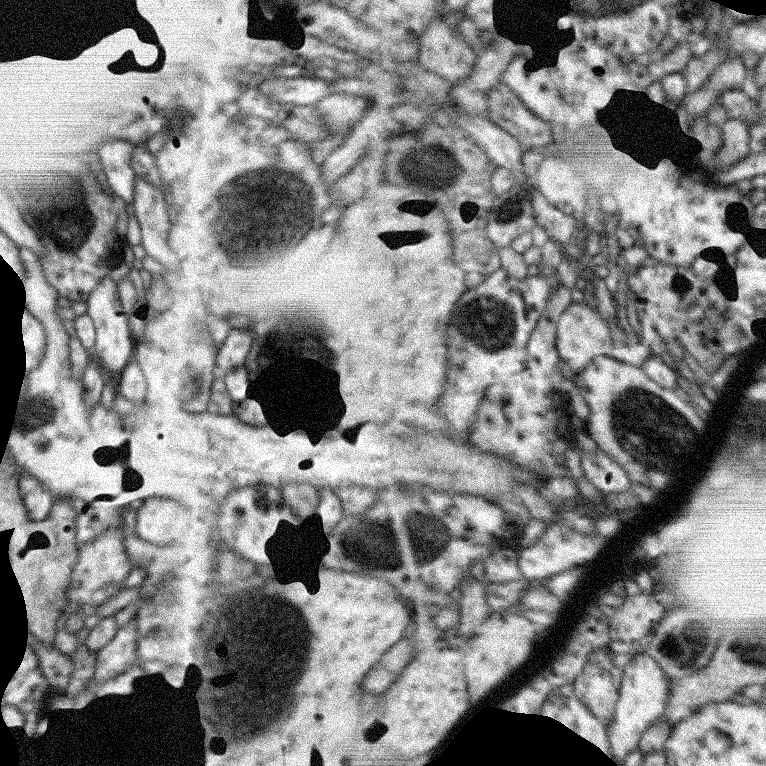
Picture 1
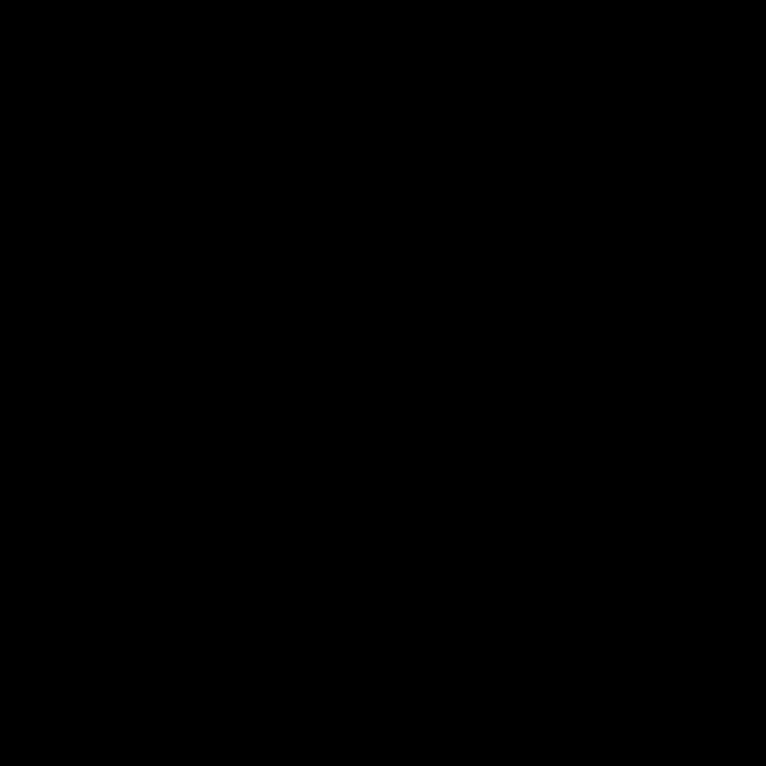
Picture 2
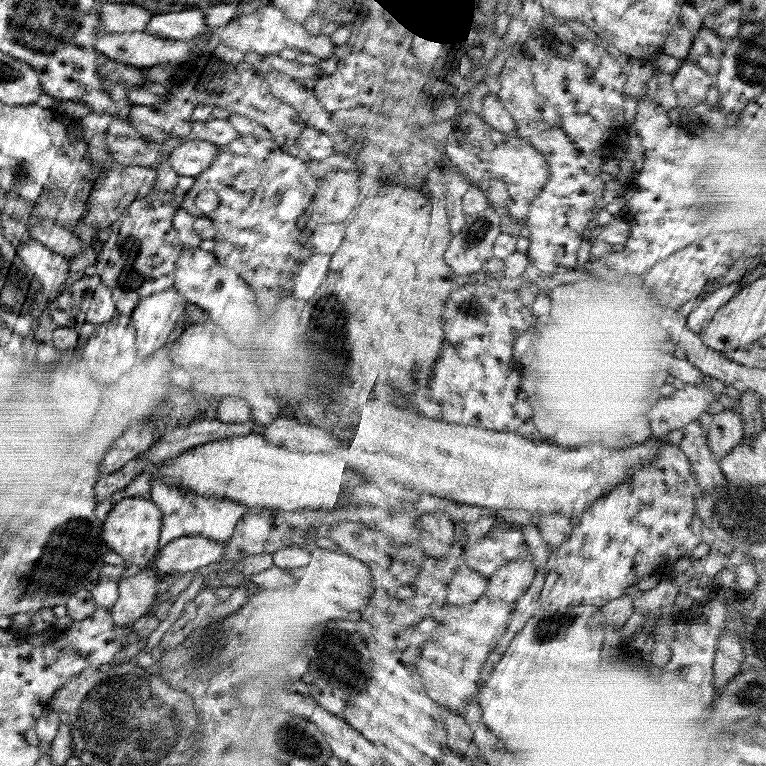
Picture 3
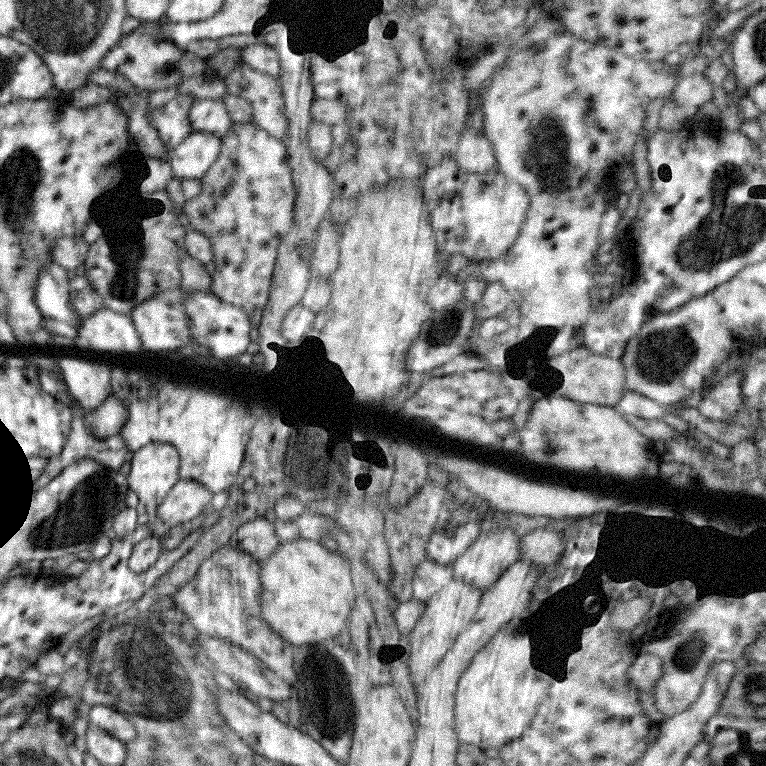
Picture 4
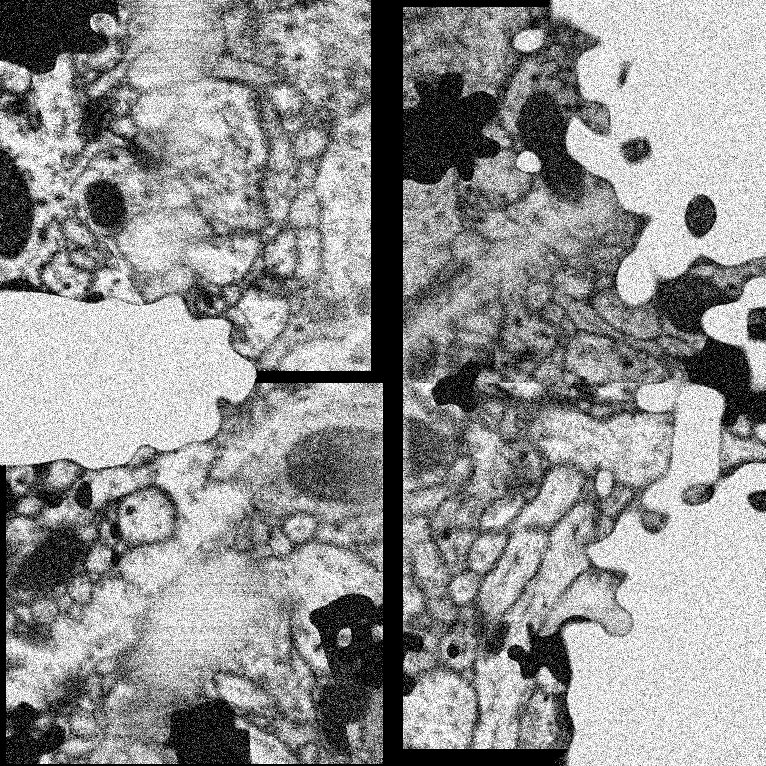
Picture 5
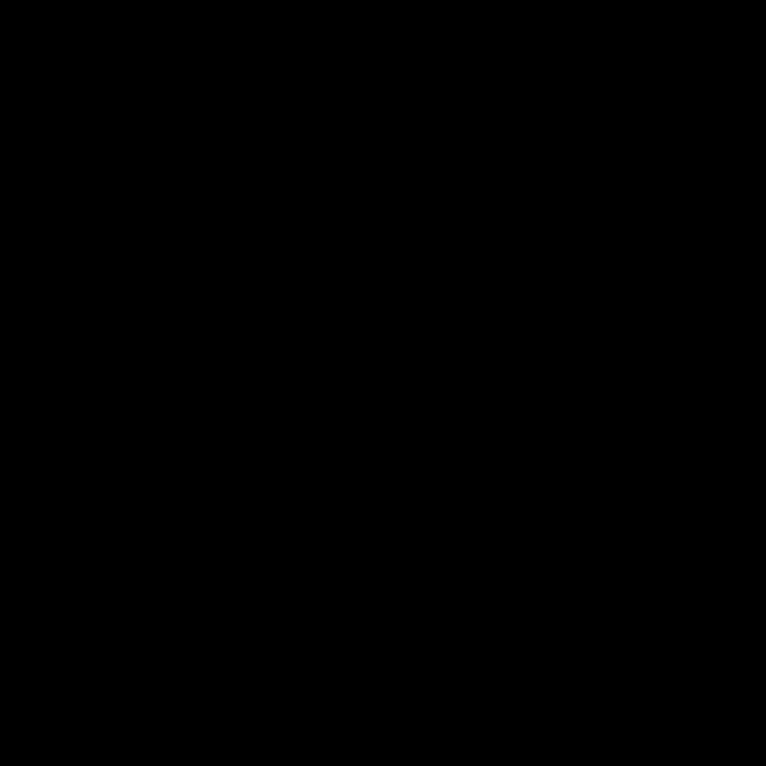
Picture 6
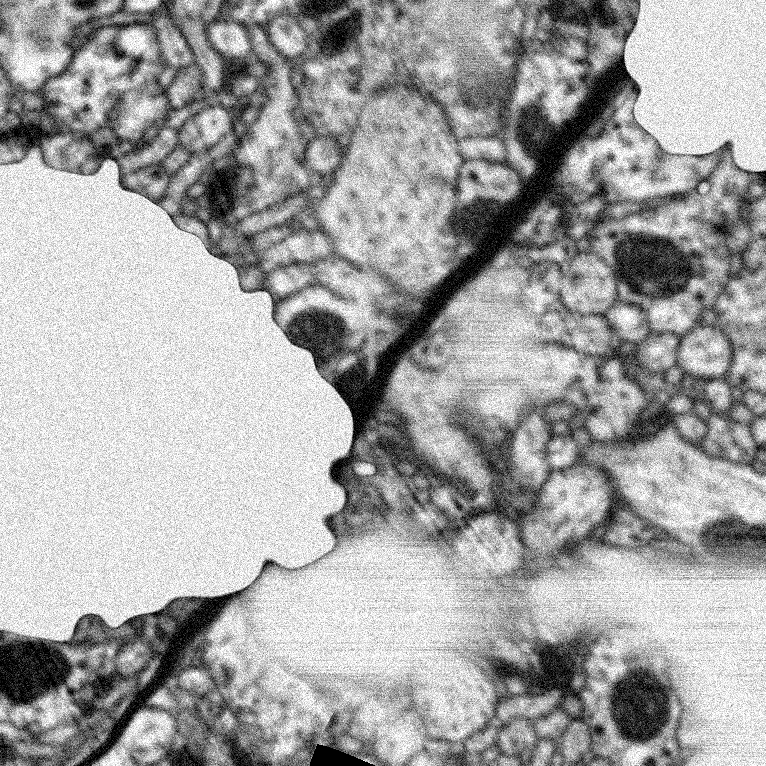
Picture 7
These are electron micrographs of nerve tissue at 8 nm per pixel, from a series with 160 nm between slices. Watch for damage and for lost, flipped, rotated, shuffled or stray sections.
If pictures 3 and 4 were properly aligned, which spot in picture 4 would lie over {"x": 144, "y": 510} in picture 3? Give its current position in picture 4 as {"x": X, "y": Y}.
{"x": 159, "y": 452}

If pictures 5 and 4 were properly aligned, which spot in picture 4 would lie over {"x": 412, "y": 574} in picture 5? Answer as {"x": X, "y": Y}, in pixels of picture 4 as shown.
{"x": 367, "y": 595}

